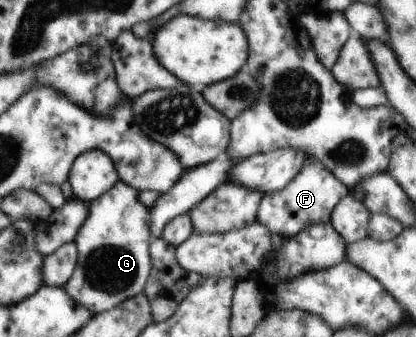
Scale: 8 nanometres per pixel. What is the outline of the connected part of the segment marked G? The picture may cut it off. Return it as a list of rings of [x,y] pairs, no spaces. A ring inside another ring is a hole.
[[[120,179],[108,192],[90,202],[87,217],[73,240],[78,253],[77,263],[69,281],[63,286],[78,304],[98,314],[143,293],[152,266],[149,246],[153,237],[148,227],[149,219],[150,209],[139,200],[139,191]]]

